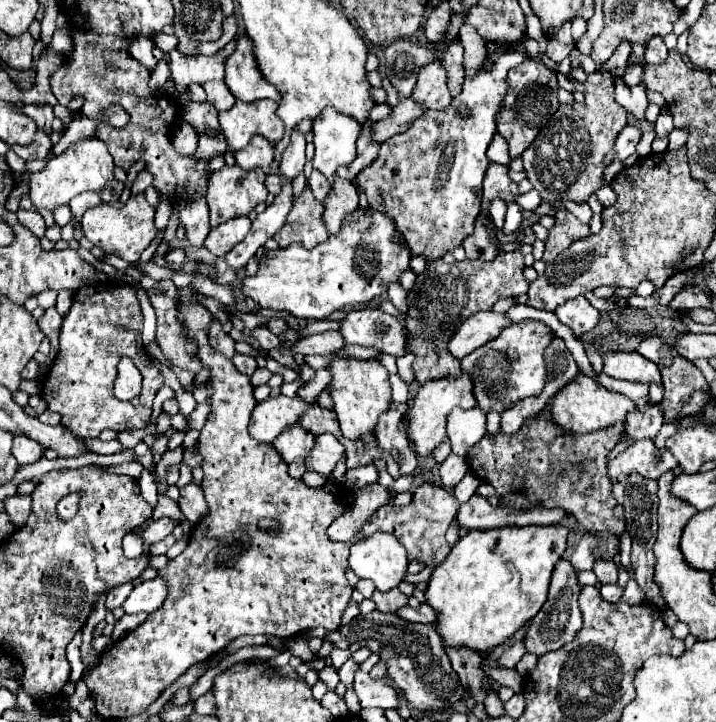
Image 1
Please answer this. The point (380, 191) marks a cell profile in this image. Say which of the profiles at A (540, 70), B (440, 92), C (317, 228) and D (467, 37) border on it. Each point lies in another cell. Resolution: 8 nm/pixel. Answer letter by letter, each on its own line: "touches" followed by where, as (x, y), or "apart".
A: touches (506, 91)
B: touches (441, 109)
C: apart
D: touches (478, 66)

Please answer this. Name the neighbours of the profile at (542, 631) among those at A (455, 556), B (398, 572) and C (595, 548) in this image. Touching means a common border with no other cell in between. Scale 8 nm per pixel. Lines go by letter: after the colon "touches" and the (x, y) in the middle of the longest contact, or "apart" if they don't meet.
A: touches (548, 588)
B: apart
C: touches (571, 563)

